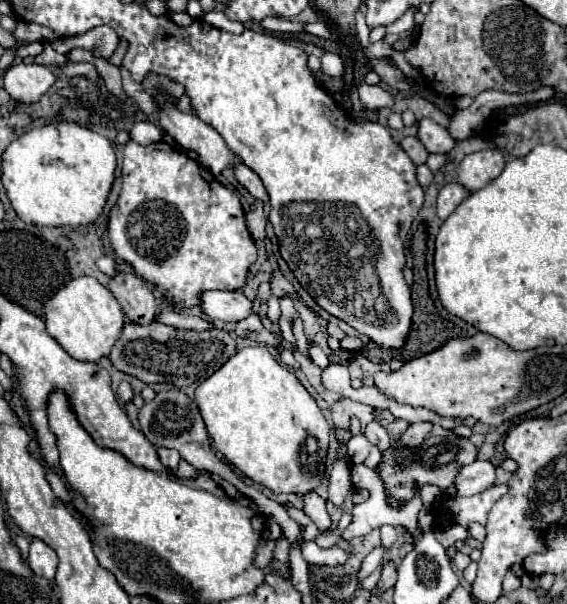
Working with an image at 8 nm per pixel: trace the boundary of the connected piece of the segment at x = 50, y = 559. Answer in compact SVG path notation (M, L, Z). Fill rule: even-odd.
M34 538L30 544L28 566L34 570L34 574L46 578L48 582L54 582L54 574L58 568L58 554L46 542Z

